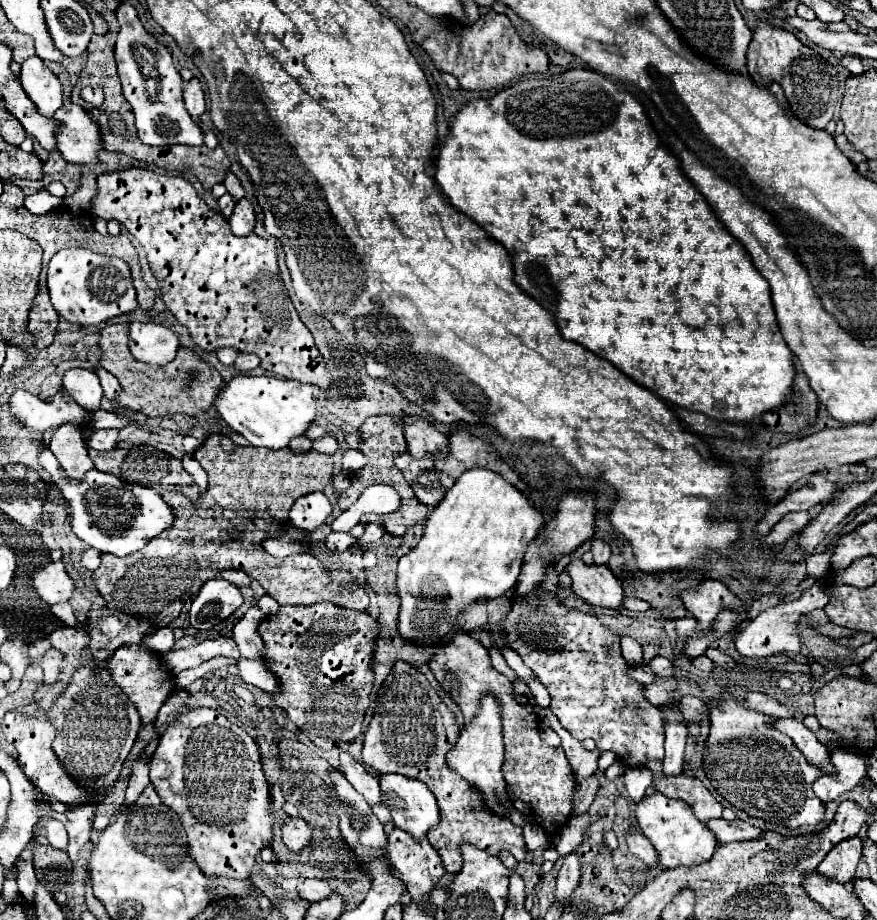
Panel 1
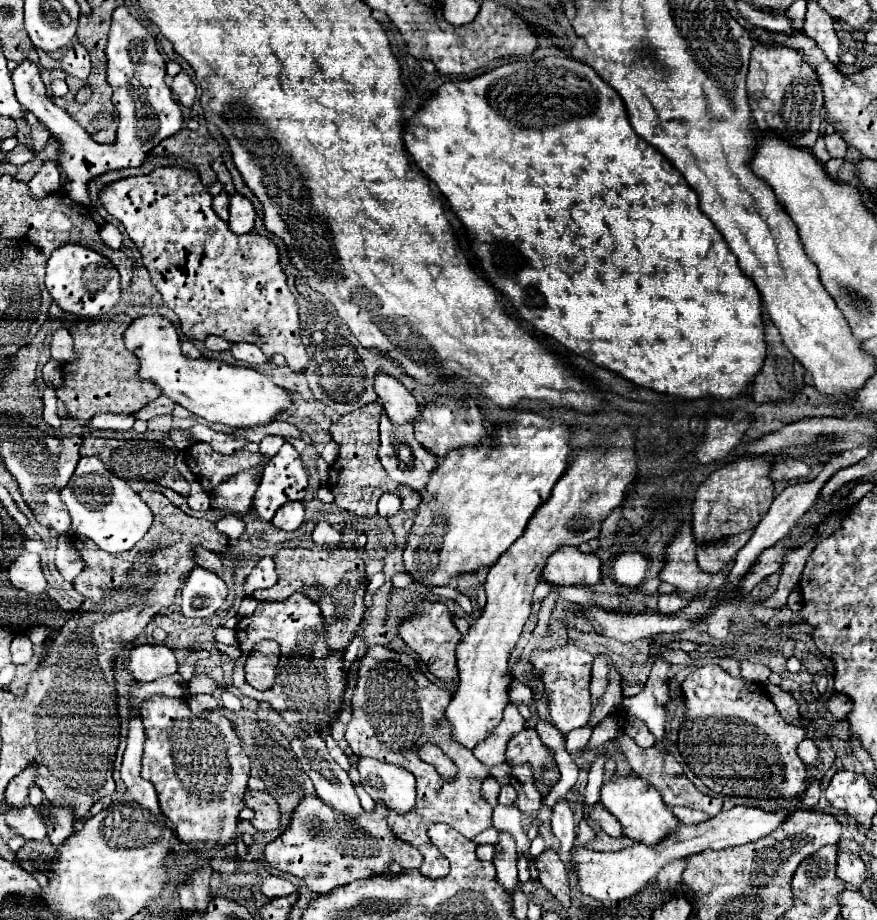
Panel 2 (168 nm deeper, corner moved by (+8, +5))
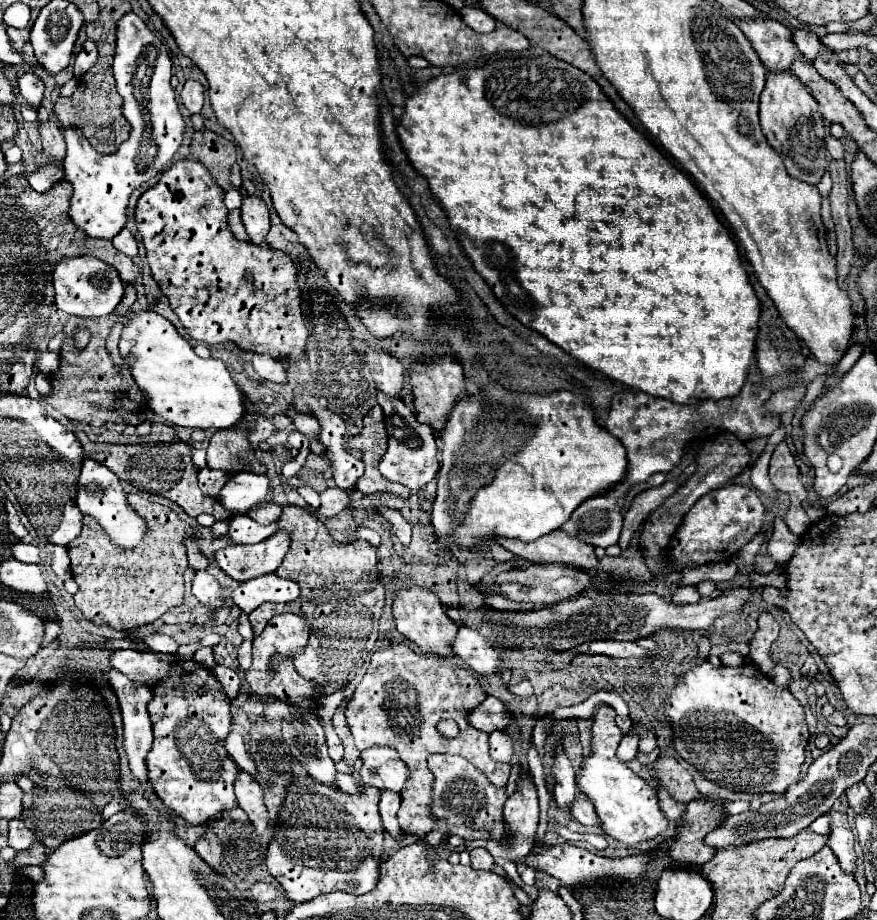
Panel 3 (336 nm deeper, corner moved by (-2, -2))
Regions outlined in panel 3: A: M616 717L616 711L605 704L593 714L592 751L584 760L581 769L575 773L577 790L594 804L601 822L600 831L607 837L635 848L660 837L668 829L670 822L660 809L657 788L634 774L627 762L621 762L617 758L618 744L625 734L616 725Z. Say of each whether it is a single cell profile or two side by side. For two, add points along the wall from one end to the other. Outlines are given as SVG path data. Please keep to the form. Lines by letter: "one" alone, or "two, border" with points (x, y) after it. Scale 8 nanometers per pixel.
A: one

